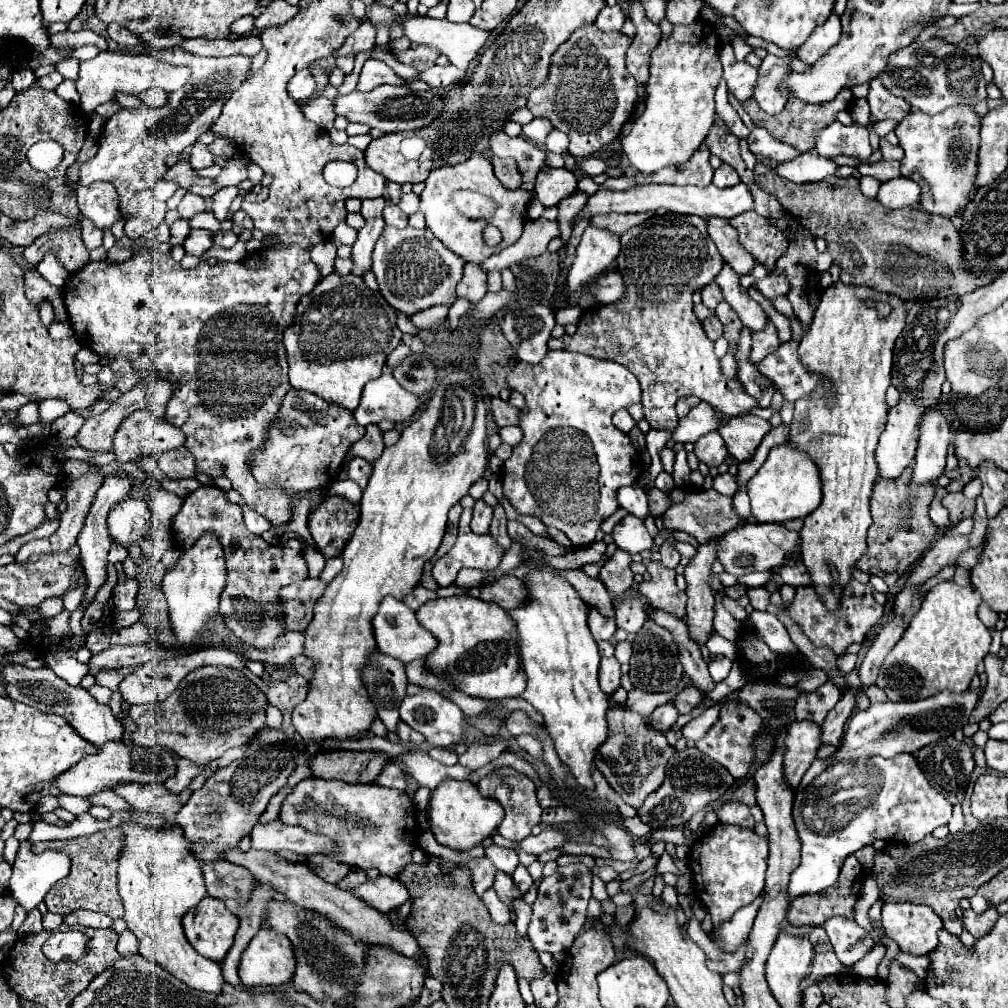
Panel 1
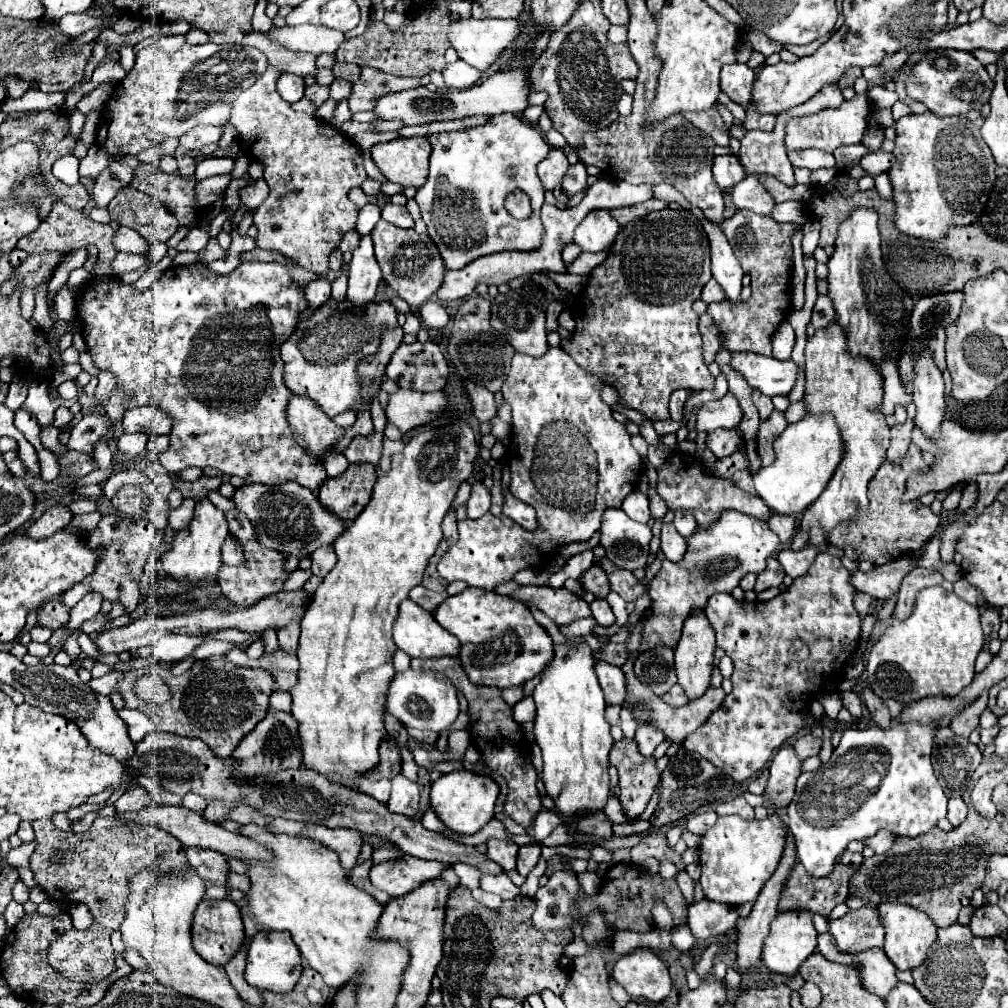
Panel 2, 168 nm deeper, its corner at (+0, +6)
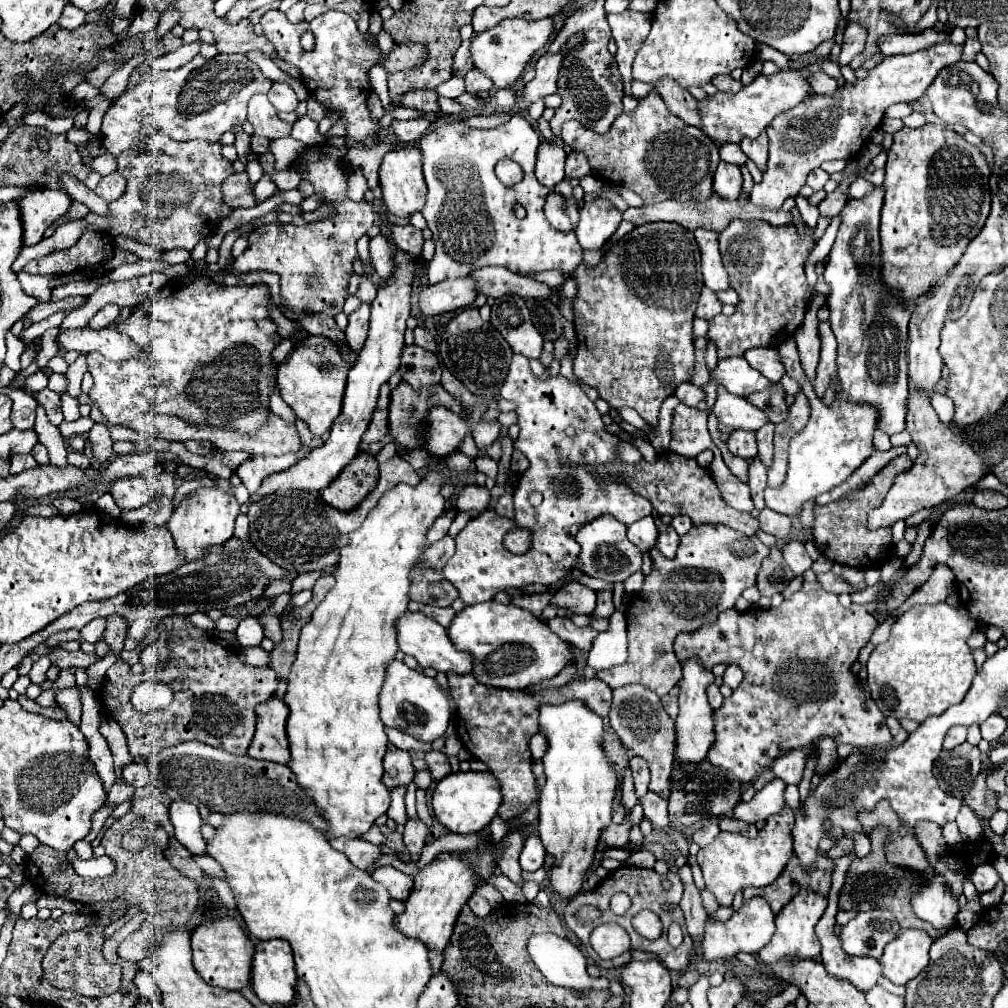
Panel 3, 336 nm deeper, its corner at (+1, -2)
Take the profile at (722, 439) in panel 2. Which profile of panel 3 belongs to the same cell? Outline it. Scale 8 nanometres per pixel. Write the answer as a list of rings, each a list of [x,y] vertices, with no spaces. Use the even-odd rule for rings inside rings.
[[[735,430],[727,438],[727,448],[741,458],[755,458],[757,456],[757,438],[751,430]]]

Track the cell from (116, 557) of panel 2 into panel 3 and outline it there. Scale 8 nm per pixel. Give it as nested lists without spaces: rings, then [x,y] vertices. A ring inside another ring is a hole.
[[[181,614],[163,618],[161,624],[159,624],[159,634],[167,634],[167,642],[171,646],[173,658],[167,664],[165,672],[159,672],[159,674],[153,672],[151,676],[147,676],[147,680],[161,680],[163,678],[163,682],[167,682],[167,686],[173,688],[173,702],[169,706],[165,706],[165,710],[151,712],[151,714],[141,714],[141,712],[133,710],[129,698],[131,698],[133,688],[137,684],[141,684],[143,678],[139,678],[139,674],[133,674],[131,668],[121,660],[123,642],[125,642],[127,636],[127,622],[123,622],[123,618],[115,618],[115,616],[107,618],[107,644],[109,644],[111,652],[117,656],[117,660],[113,662],[113,666],[105,674],[105,684],[103,684],[103,690],[101,690],[101,704],[109,712],[109,716],[125,732],[131,756],[149,758],[151,754],[159,754],[161,748],[177,746],[177,744],[189,742],[189,740],[197,740],[197,742],[209,744],[213,748],[227,750],[227,752],[237,754],[237,756],[247,754],[247,748],[249,748],[253,732],[255,732],[255,706],[265,702],[267,698],[271,698],[275,694],[277,686],[279,686],[279,678],[277,678],[275,670],[273,668],[255,668],[255,666],[243,664],[235,650],[217,644],[207,632],[193,626]]]

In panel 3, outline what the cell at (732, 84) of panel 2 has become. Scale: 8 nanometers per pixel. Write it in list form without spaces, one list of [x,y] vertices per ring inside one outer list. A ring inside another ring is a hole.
[[[723,74],[715,76],[711,82],[717,86],[717,90],[721,90],[721,92],[731,92],[731,94],[735,94],[735,92],[743,86],[739,80],[733,80],[731,76],[723,76]]]

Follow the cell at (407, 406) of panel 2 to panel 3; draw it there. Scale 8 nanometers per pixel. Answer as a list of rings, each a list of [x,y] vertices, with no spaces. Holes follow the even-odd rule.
[[[435,408],[429,414],[429,430],[425,436],[425,446],[435,456],[449,456],[453,452],[459,452],[467,432],[471,432],[471,426],[463,422],[459,414]]]

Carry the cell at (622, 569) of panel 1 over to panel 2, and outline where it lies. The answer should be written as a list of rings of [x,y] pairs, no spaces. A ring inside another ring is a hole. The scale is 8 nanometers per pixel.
[[[592,566],[588,572],[582,574],[580,580],[582,580],[582,588],[596,594],[596,598],[606,598],[606,594],[610,592],[610,582],[600,566]]]

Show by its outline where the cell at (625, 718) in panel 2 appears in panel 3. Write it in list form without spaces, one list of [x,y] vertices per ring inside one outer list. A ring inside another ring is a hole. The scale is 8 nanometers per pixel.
[[[628,766],[625,770],[622,788],[622,804],[627,810],[631,810],[637,803],[638,798],[635,796],[634,782],[631,768]]]

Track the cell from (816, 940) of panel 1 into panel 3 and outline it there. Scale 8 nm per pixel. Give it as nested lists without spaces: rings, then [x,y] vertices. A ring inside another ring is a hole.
[[[850,853],[834,860],[832,882],[829,891],[829,906],[827,906],[823,918],[821,918],[819,924],[817,924],[817,936],[819,936],[821,946],[823,946],[823,950],[821,950],[821,962],[823,962],[823,966],[827,968],[827,972],[833,974],[833,976],[837,976],[837,978],[849,980],[849,982],[851,982],[855,988],[859,988],[859,990],[867,990],[867,988],[875,986],[875,984],[877,984],[877,978],[881,976],[881,966],[879,966],[879,962],[877,962],[875,958],[867,958],[867,956],[849,956],[849,954],[845,954],[845,950],[841,948],[841,938],[839,938],[839,936],[835,934],[835,930],[833,930],[833,926],[835,926],[835,916],[837,916],[838,912],[839,894],[845,885],[848,867],[856,858],[855,853]]]

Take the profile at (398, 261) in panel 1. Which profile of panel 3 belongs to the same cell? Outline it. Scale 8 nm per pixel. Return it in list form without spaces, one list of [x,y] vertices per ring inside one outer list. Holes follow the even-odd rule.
[[[381,234],[371,238],[369,250],[371,250],[371,268],[373,268],[373,274],[381,282],[387,280],[391,276],[391,272],[393,272],[393,252],[391,252],[387,240]]]

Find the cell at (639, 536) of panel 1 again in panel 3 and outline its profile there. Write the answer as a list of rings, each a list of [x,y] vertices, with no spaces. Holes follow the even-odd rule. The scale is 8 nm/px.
[[[599,516],[595,518],[595,522],[589,522],[587,526],[583,526],[583,530],[579,530],[579,534],[575,536],[577,544],[581,546],[581,552],[579,552],[581,572],[613,584],[625,582],[633,572],[639,572],[643,554],[637,546],[627,542],[625,530],[627,528],[621,522],[615,522],[613,516]]]

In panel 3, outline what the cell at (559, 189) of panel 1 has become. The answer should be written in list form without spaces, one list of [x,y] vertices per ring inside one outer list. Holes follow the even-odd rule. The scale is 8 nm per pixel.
[[[541,142],[537,150],[537,166],[535,166],[537,180],[547,188],[553,188],[555,184],[559,184],[565,178],[565,172],[563,172],[565,158],[567,154],[563,146],[553,142]]]

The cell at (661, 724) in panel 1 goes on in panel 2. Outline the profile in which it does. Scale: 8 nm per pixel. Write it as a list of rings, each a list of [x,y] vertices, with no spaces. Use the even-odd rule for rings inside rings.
[[[640,722],[638,730],[636,730],[636,742],[638,748],[644,756],[652,756],[656,746],[664,740],[664,732],[658,728],[656,722]]]

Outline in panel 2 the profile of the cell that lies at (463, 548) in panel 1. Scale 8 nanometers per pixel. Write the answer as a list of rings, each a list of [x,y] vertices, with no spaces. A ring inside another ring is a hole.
[[[550,346],[548,352],[540,358],[532,358],[532,356],[526,356],[526,354],[514,354],[512,358],[512,366],[510,366],[510,372],[508,372],[508,378],[502,386],[502,394],[504,398],[508,400],[508,404],[512,406],[512,436],[510,436],[510,450],[506,454],[506,460],[508,460],[508,466],[510,466],[510,490],[516,498],[522,498],[522,502],[526,504],[532,504],[532,508],[536,510],[538,514],[538,522],[540,522],[540,528],[536,532],[528,532],[524,530],[522,526],[518,526],[516,522],[506,518],[504,514],[500,516],[494,516],[488,512],[480,520],[462,520],[458,522],[458,532],[460,532],[460,538],[454,546],[450,546],[450,550],[440,558],[438,562],[438,574],[448,580],[448,582],[454,582],[454,580],[464,580],[466,584],[470,586],[478,586],[478,588],[484,588],[484,590],[492,590],[496,584],[504,582],[504,580],[512,580],[512,576],[518,572],[518,570],[524,570],[524,568],[531,568],[534,570],[540,570],[549,564],[552,558],[552,552],[554,552],[554,542],[586,542],[590,540],[590,536],[600,528],[602,524],[602,514],[606,508],[620,508],[622,506],[622,500],[636,488],[636,482],[640,478],[640,470],[642,470],[642,458],[640,454],[636,452],[636,448],[630,444],[630,434],[626,430],[624,424],[616,422],[612,418],[612,408],[602,400],[600,392],[602,388],[606,386],[606,378],[602,374],[592,374],[588,370],[584,370],[582,366],[578,366],[572,356],[568,352],[564,352],[560,346]]]

